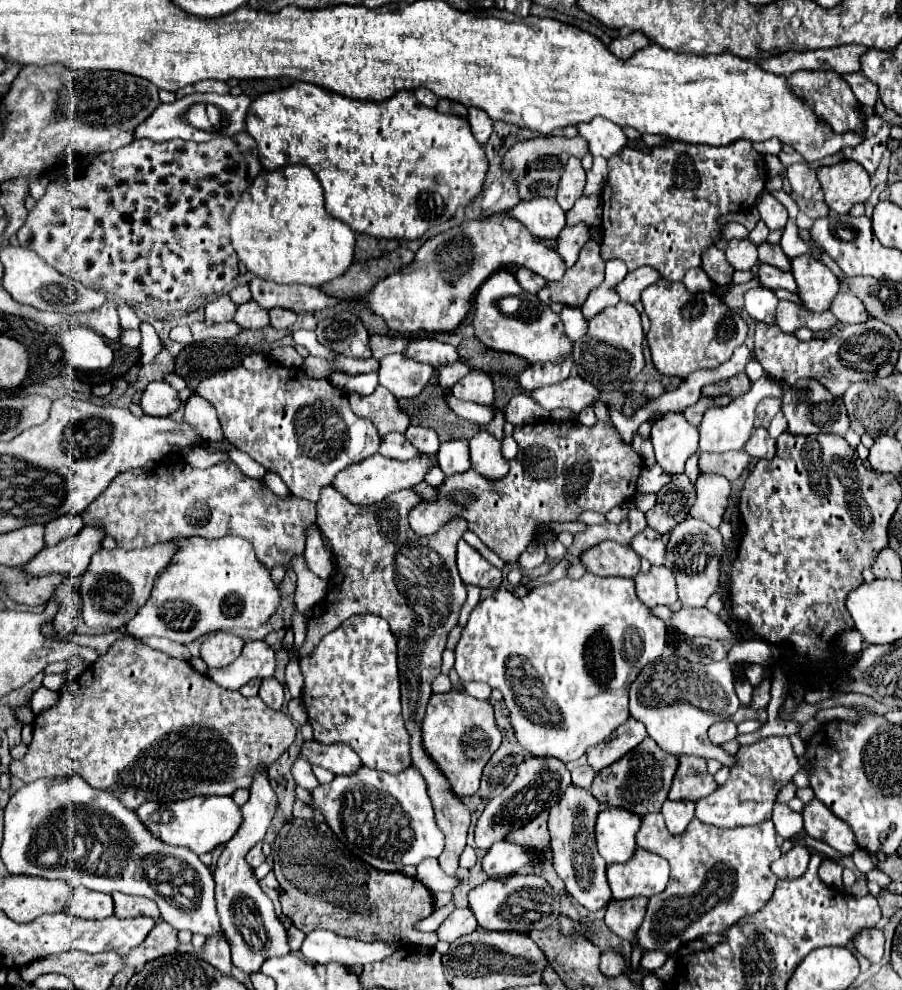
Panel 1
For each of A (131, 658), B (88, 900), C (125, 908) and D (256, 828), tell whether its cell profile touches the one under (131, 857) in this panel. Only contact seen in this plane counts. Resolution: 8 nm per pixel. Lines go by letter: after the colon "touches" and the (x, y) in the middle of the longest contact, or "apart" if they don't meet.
A: touches (89, 784)
B: touches (91, 889)
C: touches (141, 896)
D: touches (216, 906)

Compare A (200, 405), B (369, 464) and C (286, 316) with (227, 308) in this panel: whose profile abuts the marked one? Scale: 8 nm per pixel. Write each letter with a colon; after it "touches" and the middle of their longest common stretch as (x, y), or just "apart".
A: apart
B: apart
C: apart

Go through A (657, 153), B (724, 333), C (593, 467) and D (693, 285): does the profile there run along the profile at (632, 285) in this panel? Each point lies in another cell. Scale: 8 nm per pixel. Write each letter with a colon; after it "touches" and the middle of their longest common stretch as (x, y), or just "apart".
A: touches (649, 266)
B: touches (647, 287)
C: apart
D: apart

